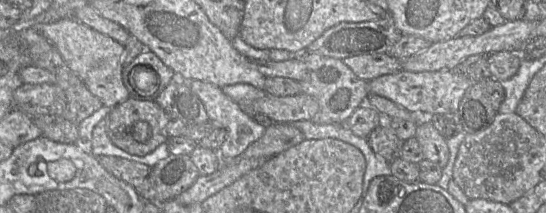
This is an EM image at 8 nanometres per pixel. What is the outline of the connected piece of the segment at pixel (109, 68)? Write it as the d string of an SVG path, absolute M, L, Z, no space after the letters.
M75 17L49 24L35 24L31 28L39 31L58 50L67 66L101 100L103 106L113 108L131 97L122 78L125 45L84 25Z

